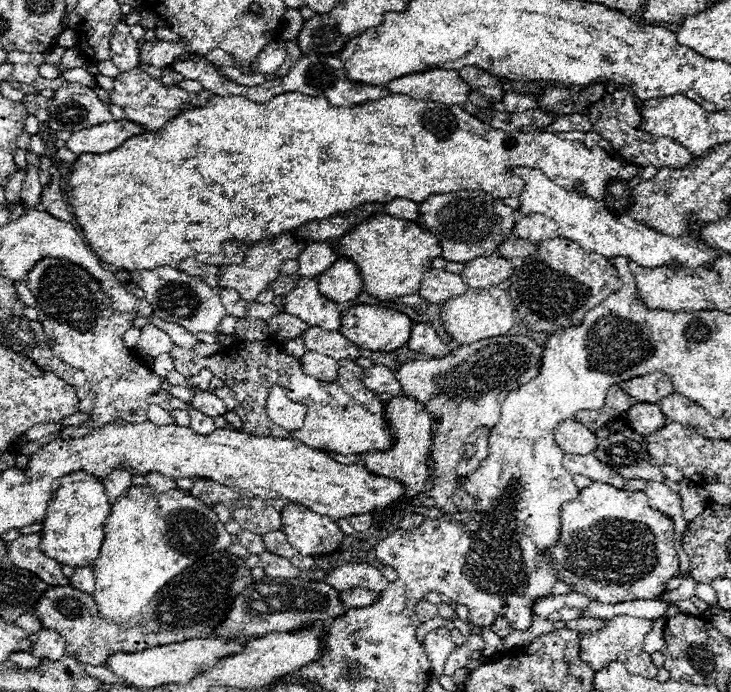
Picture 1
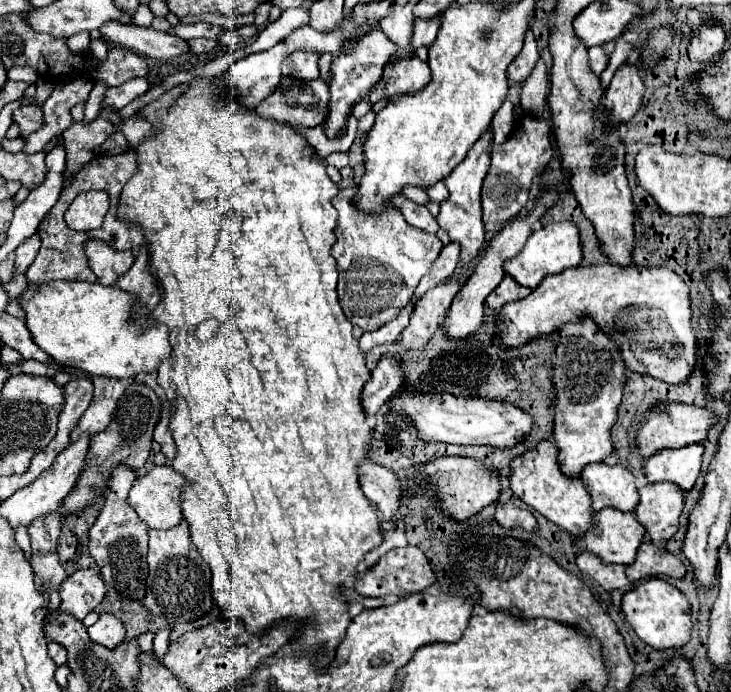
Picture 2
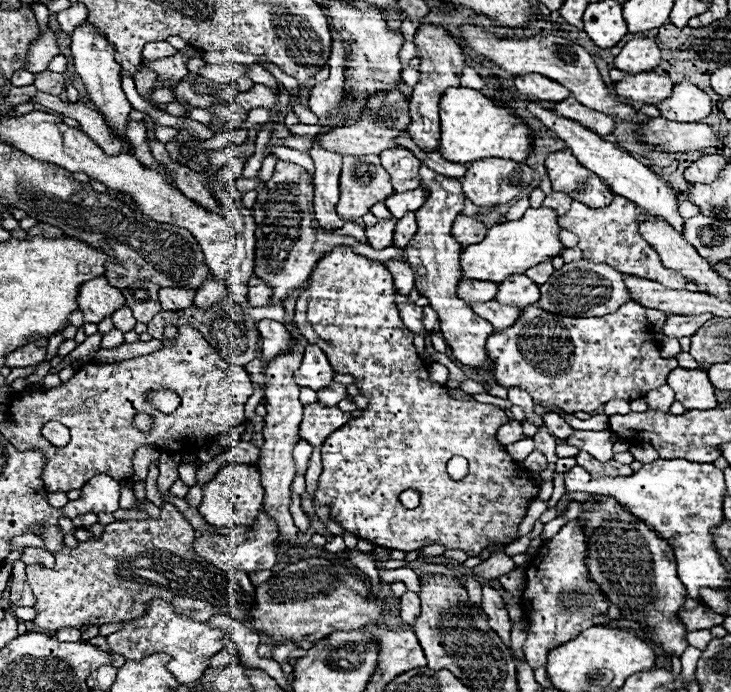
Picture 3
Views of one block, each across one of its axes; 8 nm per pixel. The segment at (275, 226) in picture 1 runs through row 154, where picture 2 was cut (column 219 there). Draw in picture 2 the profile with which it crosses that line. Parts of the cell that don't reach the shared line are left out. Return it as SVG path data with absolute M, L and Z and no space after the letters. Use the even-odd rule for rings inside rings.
M198 78L198 80L192 80L190 84L180 84L180 86L172 88L172 90L168 90L168 92L164 92L164 94L162 94L160 98L156 98L154 102L142 106L142 108L138 110L138 114L140 114L144 120L148 120L148 122L152 124L152 128L154 128L154 126L156 126L156 128L154 128L154 134L152 134L150 138L146 138L144 142L140 142L140 144L134 148L134 152L136 152L136 156L138 156L138 170L132 174L132 178L126 182L124 190L120 192L118 218L120 218L122 222L130 222L130 224L136 224L136 226L142 228L144 240L146 240L146 244L148 244L148 266L150 266L152 276L156 276L156 280L158 280L160 302L158 302L158 306L154 308L154 312L150 314L148 324L150 324L150 326L166 324L166 326L170 328L172 356L170 356L168 360L162 360L162 364L160 364L160 368L158 368L158 386L164 388L166 398L168 398L168 402L170 402L172 408L174 408L174 412L170 412L170 424L168 424L168 428L170 428L170 432L172 432L172 438L174 438L174 442L176 442L178 452L176 452L176 458L172 460L172 466L154 466L148 474L140 476L140 478L134 482L134 486L132 486L132 490L130 490L130 494L128 494L128 504L130 504L130 506L136 510L136 514L138 514L150 528L154 528L154 530L168 530L168 528L174 528L174 526L178 526L178 524L186 518L186 522L190 524L192 544L196 546L196 550L200 552L202 560L204 560L204 562L210 566L210 570L212 570L212 592L214 592L212 596L214 596L214 602L218 608L220 608L220 612L222 612L222 618L226 618L226 620L230 620L230 622L242 622L242 624L246 626L246 630L248 630L250 634L254 634L254 636L264 636L266 630L272 628L276 622L282 622L282 620L286 620L286 618L296 618L294 622L298 622L302 628L300 628L300 634L298 634L296 638L292 638L290 642L294 644L294 650L300 650L300 652L304 652L304 654L308 654L308 656L314 656L314 658L316 658L316 670L320 670L320 672L324 674L324 672L328 672L328 664L334 660L336 648L338 648L338 644L342 642L348 624L352 622L352 620L350 620L352 616L350 616L350 612L348 612L348 604L338 596L338 594L340 594L340 588L344 586L344 582L346 582L348 576L356 576L356 574L358 574L356 568L358 568L358 564L364 560L364 556L366 556L370 550L374 550L376 546L380 546L382 540L384 540L384 538L382 538L380 518L378 518L376 510L370 506L370 500L364 496L364 492L362 492L362 488L360 488L360 476L358 476L358 466L368 458L368 452L370 452L370 448L372 448L372 446L370 446L370 442L372 442L372 426L368 426L366 414L364 414L364 408L362 408L362 388L364 388L364 384L370 380L370 370L366 368L364 354L362 354L360 348L358 348L358 340L352 336L352 324L350 324L348 318L344 316L344 312L342 312L342 308L340 308L340 304L338 304L338 296L336 296L336 278L338 278L338 270L336 270L336 260L334 260L332 254L330 254L330 248L332 248L332 244L336 242L334 228L336 228L338 212L336 212L336 208L332 206L332 198L338 194L338 186L328 178L324 162L322 162L320 158L316 158L314 148L308 144L308 140L306 140L298 130L294 130L294 128L292 128L290 124L286 124L286 122L278 122L278 120L274 120L274 118L262 118L262 116L258 116L258 114L254 112L254 108L248 108L248 106L240 104L240 102L238 102L238 94L236 94L234 86L232 86L228 80L208 80L208 78ZM174 470L176 470L178 474L182 474L182 476L184 476L188 482L192 482L192 484L186 486L186 480L184 480L182 476L178 476ZM184 486L186 486L186 492L182 492ZM180 494L186 496L186 498L182 498L182 508L180 508ZM182 512L184 512L184 516L182 516Z

